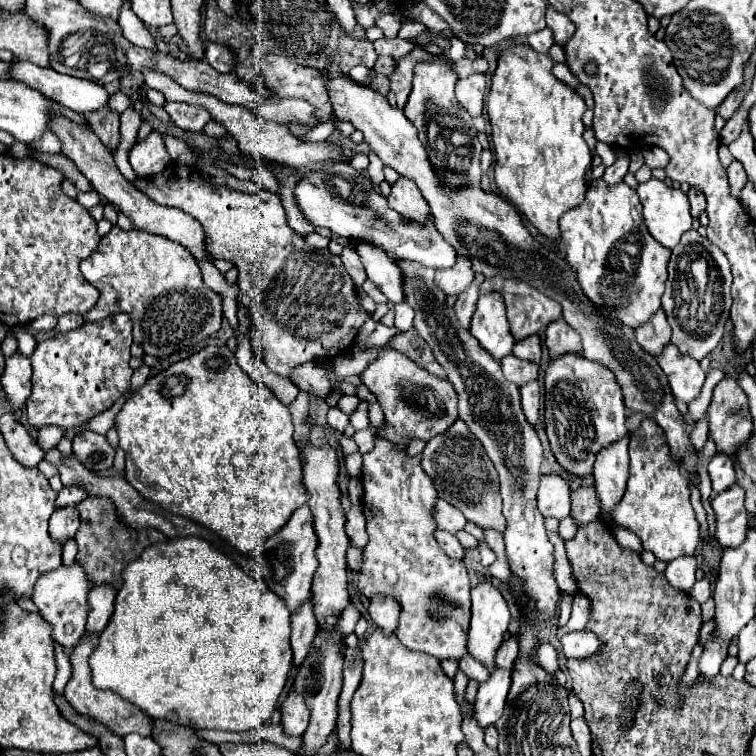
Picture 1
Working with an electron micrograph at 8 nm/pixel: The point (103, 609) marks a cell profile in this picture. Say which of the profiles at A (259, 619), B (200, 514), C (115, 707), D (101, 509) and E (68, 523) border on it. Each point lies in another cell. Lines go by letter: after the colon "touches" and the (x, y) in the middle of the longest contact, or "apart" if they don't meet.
A: touches (111, 615)
B: apart
C: touches (88, 635)
D: touches (107, 584)
E: apart

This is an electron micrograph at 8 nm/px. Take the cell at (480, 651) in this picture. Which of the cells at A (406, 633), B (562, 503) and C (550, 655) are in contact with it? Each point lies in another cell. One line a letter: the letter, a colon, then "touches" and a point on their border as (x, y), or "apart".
A: touches (469, 620)
B: apart
C: apart

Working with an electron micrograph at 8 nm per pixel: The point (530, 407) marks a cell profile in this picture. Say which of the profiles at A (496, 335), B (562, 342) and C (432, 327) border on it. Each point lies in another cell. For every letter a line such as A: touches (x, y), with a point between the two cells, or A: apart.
A: apart
B: apart
C: touches (522, 410)

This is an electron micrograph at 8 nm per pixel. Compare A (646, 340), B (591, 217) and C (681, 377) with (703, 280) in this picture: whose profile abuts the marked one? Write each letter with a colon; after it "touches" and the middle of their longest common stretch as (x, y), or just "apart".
A: touches (667, 322)
B: touches (666, 278)
C: touches (684, 354)

